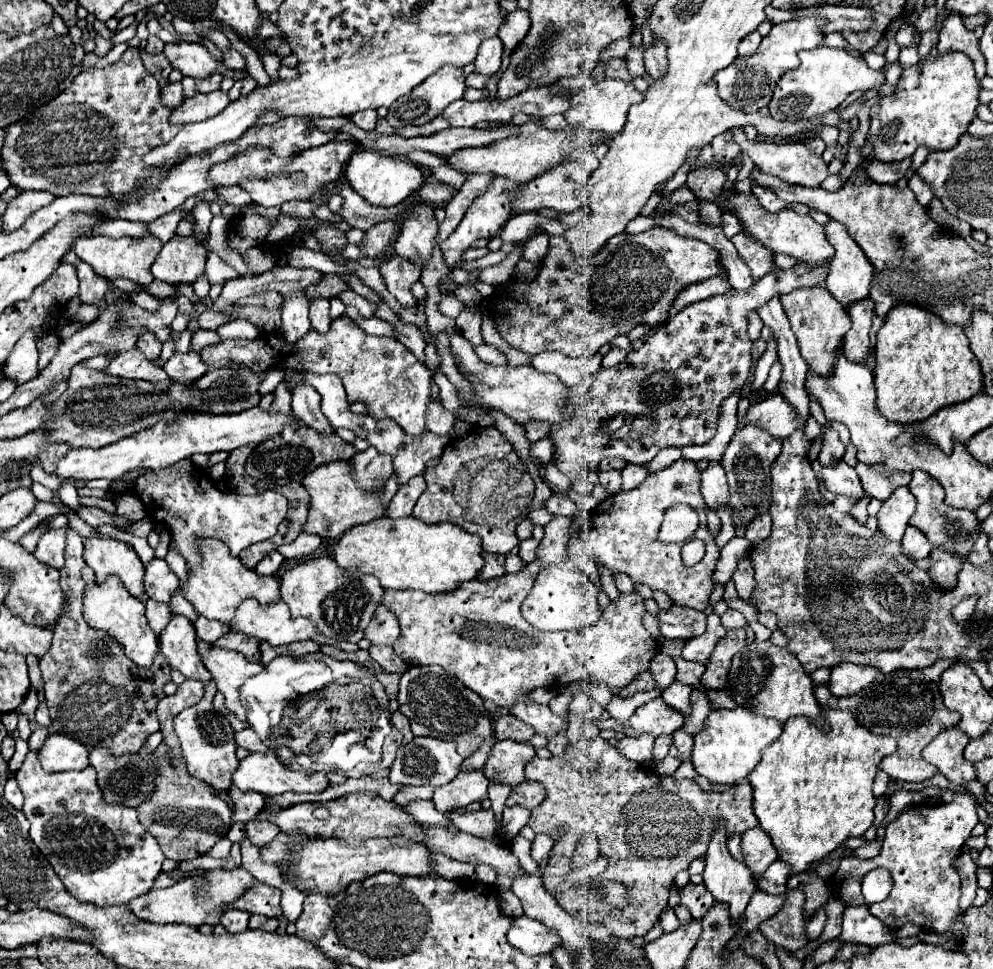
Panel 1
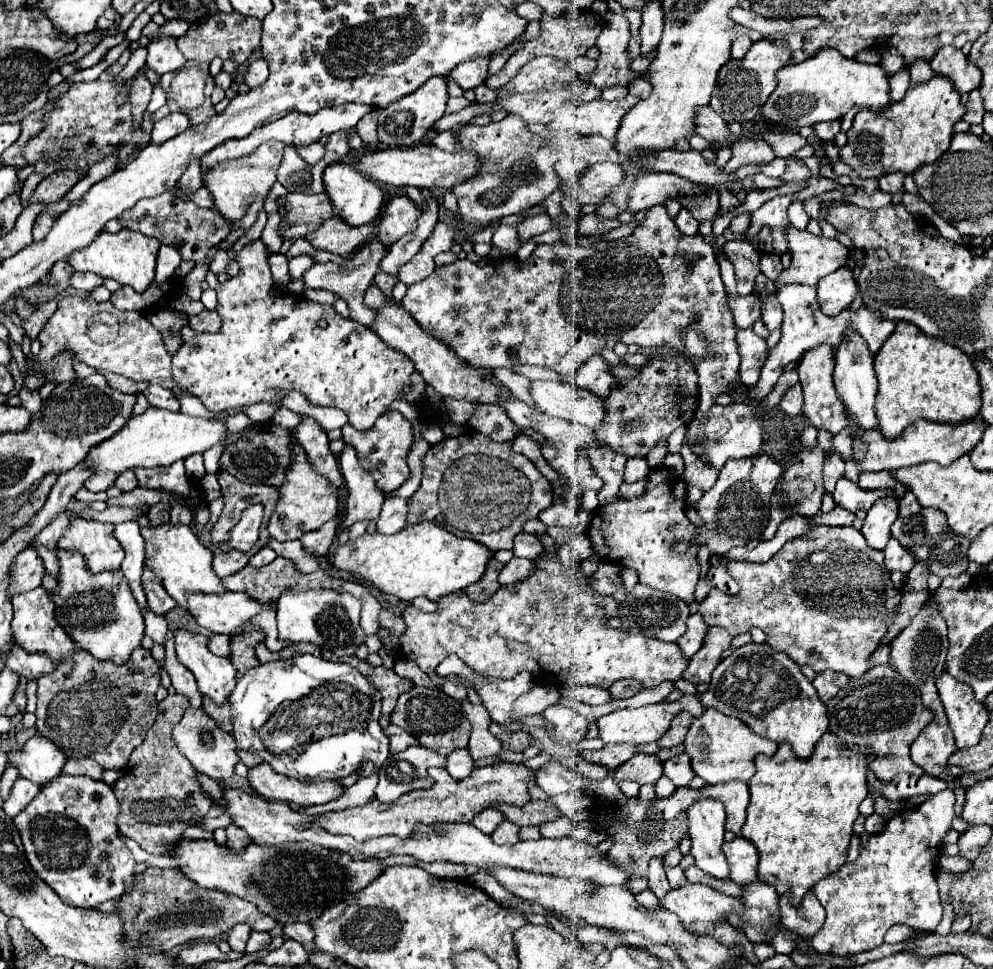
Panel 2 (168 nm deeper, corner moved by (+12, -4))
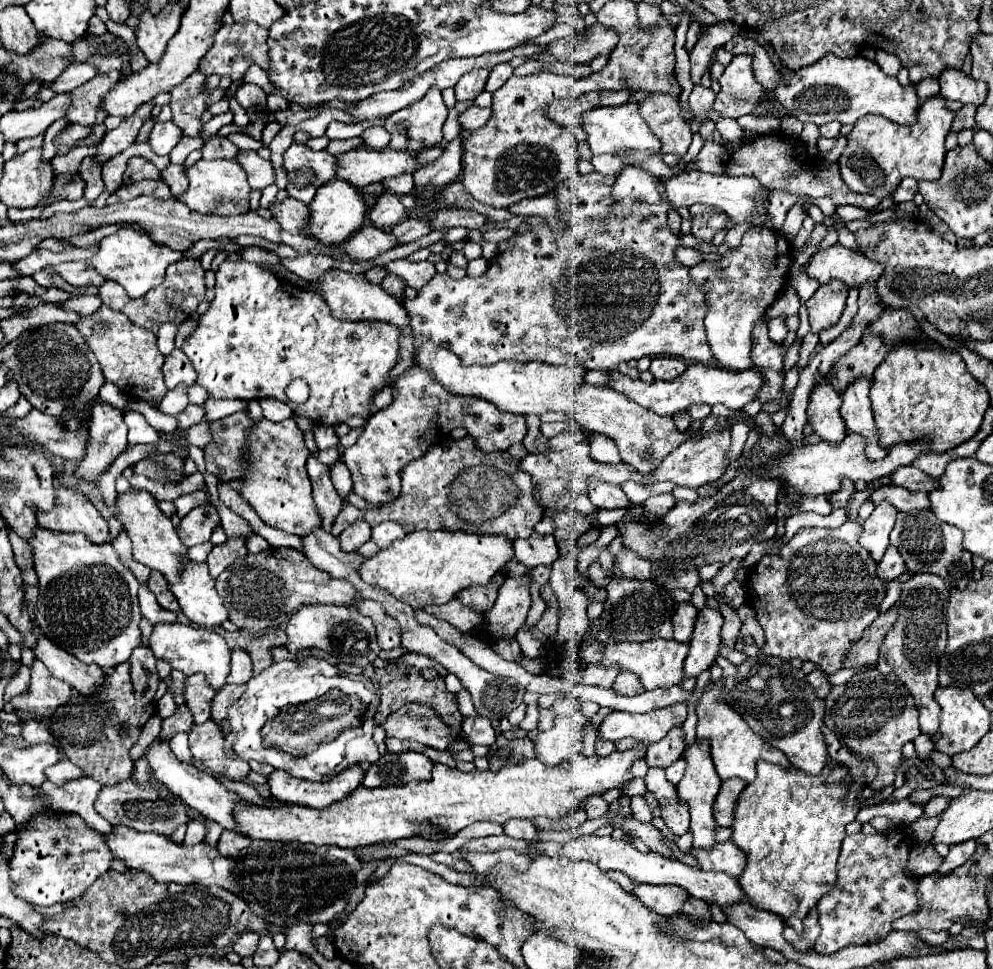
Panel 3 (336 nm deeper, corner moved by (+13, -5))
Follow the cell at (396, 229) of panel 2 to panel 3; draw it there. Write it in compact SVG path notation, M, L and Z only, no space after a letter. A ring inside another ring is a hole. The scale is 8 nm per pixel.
M382 193L378 197L378 201L376 201L376 205L370 211L370 221L376 227L390 229L390 227L398 225L404 215L406 215L406 209L398 201L398 195L394 195L394 193Z

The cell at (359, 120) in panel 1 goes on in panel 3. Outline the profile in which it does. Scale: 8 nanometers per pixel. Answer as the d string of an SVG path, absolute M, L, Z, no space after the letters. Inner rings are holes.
M292 143L284 153L284 169L288 173L288 195L310 203L316 191L336 177L336 157L322 151L312 151L306 145Z

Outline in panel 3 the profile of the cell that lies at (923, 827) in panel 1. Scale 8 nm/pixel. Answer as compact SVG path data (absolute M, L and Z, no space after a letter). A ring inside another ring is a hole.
M890 831L878 835L850 835L842 843L838 859L838 879L834 889L826 893L816 909L820 917L820 937L816 953L836 953L846 945L870 945L882 941L898 917L918 909L916 879L906 873L906 861L914 839L908 831Z

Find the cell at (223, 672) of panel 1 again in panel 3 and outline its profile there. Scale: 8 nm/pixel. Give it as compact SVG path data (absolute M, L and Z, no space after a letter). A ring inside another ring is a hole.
M182 623L154 625L148 647L154 651L156 659L168 661L172 669L178 669L184 675L204 673L208 677L208 683L214 689L222 689L222 685L226 683L226 677L230 673L230 649L228 649L226 641L212 629L190 627L190 625L182 625Z

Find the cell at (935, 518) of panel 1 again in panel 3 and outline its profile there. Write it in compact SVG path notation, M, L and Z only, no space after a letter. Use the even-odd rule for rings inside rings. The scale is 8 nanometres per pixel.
M932 511L898 513L896 525L890 533L890 545L898 549L912 573L934 573L944 579L948 589L966 589L972 579L972 555L962 545L962 531L938 521Z

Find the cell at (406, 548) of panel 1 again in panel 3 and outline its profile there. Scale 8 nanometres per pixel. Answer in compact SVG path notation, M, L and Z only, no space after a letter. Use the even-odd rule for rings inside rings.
M414 531L400 541L394 541L392 547L380 549L374 557L370 557L362 565L360 575L366 583L390 591L394 597L406 601L414 609L422 609L428 605L444 605L466 587L486 585L512 557L514 549L508 537L466 531ZM426 561L428 565L434 565L434 573L426 573L432 571L424 569Z

